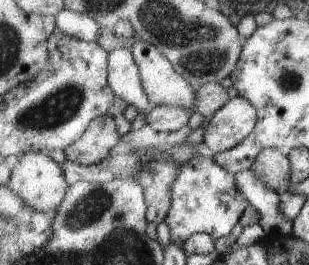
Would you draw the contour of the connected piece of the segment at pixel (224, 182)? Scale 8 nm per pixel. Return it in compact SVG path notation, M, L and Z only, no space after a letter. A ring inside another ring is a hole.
M207 154L195 155L182 164L172 187L172 196L173 206L166 224L171 232L171 242L179 246L183 246L195 233L207 233L215 240L227 238L230 241L229 234L251 205L239 188L235 174L220 165L213 155Z

